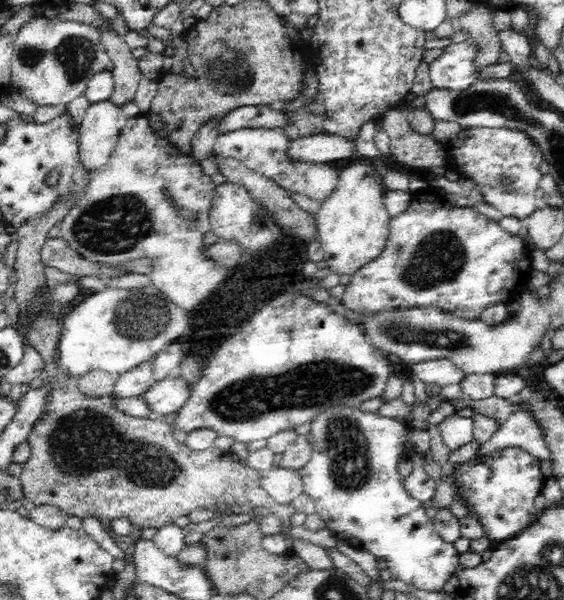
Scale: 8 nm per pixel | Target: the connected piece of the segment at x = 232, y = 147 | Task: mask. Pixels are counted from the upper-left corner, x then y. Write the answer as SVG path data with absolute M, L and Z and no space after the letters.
M244 128L236 132L219 134L212 152L227 159L239 160L250 170L278 182L278 185L288 192L300 193L320 205L324 204L337 189L339 170L332 168L328 163L292 161L286 153L291 141L280 128Z

